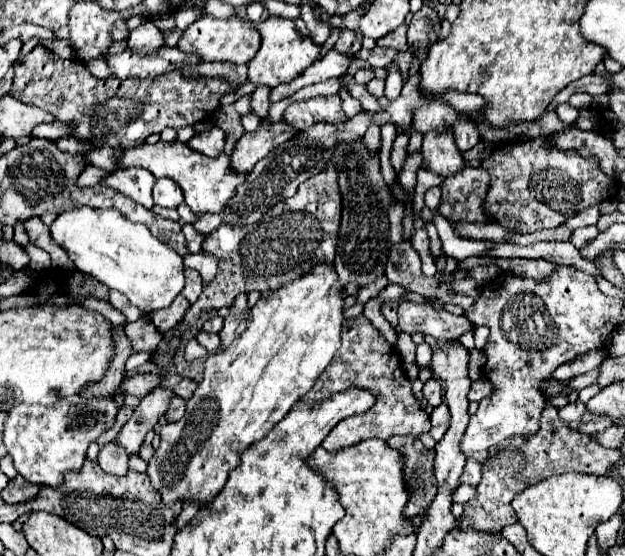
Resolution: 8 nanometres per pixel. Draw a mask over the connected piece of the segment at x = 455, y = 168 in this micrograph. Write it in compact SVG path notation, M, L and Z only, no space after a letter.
M450 127L442 133L428 131L424 135L422 149L424 149L424 165L442 177L454 175L464 169L464 159L454 143Z

